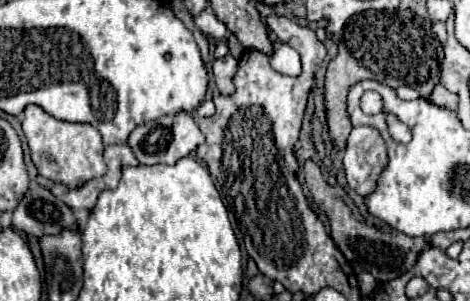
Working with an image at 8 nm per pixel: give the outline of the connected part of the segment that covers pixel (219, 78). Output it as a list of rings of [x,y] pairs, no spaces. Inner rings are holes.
[[[226,54],[224,58],[214,60],[212,72],[214,72],[216,86],[218,86],[220,94],[224,94],[224,96],[234,94],[234,82],[232,82],[232,76],[236,74],[236,70],[238,70],[238,60],[232,58],[230,54]]]

